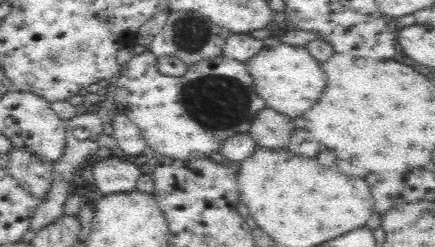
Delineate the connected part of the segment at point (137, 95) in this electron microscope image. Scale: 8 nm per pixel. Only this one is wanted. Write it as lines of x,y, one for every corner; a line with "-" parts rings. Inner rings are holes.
147,49
135,55
129,63
120,65
116,81
115,103
118,111
124,113
142,131
148,152
157,158
171,158
179,161
208,158
220,149
225,139
247,133
256,113
265,108
265,101
257,95
251,75
244,63
223,56
202,59
190,65
183,77
161,75
157,70
157,59
-
185,91
193,91
195,97
185,95

